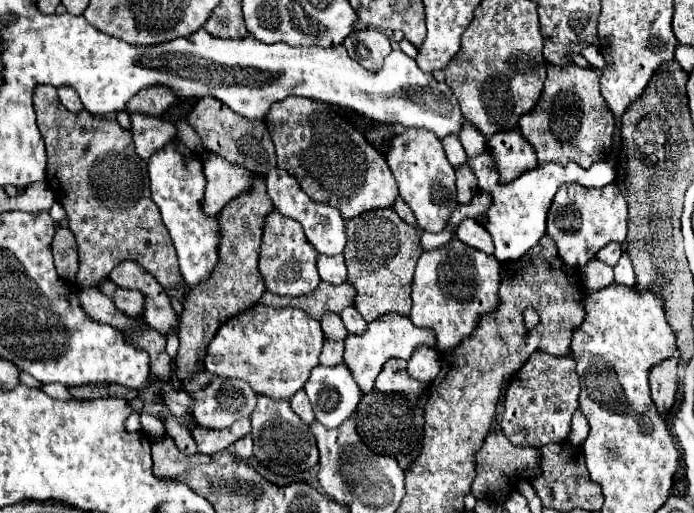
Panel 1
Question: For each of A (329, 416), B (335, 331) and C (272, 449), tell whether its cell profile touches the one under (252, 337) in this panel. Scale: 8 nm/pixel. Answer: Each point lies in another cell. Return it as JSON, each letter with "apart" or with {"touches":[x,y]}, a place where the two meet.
{"A":{"touches":[309,375]},"B":{"touches":[321,330]},"C":{"touches":[272,397]}}

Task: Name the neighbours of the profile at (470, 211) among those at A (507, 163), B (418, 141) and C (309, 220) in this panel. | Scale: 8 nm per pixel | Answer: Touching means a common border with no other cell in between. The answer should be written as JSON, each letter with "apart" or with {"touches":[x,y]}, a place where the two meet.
{"A":"apart","B":{"touches":[451,216]},"C":"apart"}

